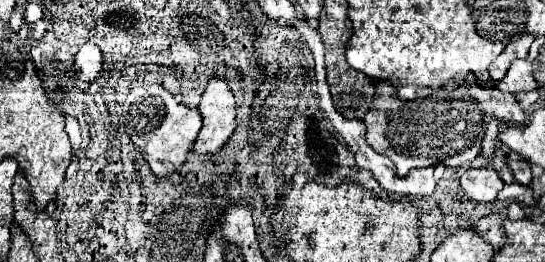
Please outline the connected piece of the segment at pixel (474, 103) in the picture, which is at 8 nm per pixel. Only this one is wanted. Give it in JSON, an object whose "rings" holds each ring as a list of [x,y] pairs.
{"rings":[[[466,76],[464,84],[450,92],[440,90],[428,98],[410,102],[398,100],[394,86],[386,80],[378,80],[374,100],[362,122],[366,124],[368,144],[388,156],[400,176],[406,176],[410,168],[418,166],[462,166],[472,162],[480,154],[484,128],[492,118],[514,124],[526,122],[526,114],[512,94],[480,86],[474,76]]]}

